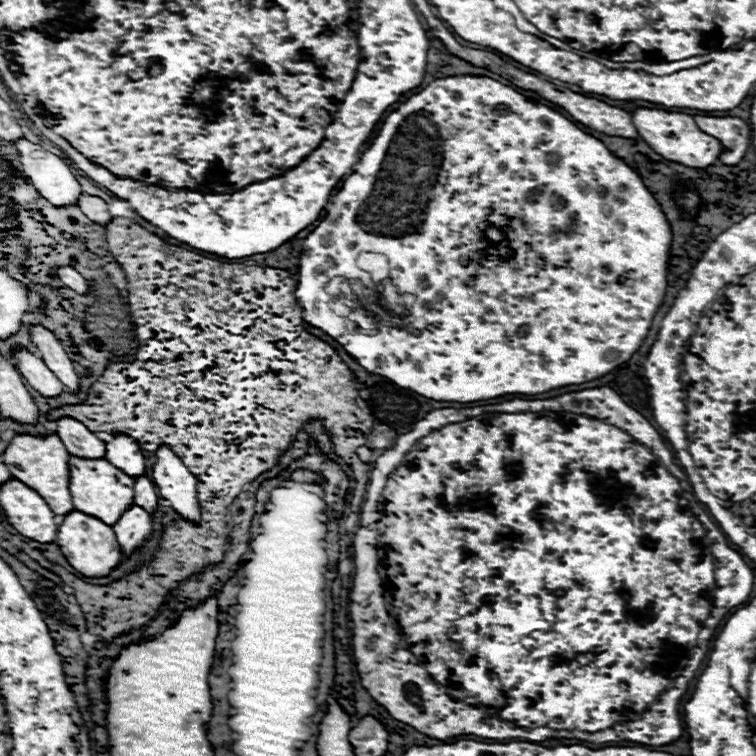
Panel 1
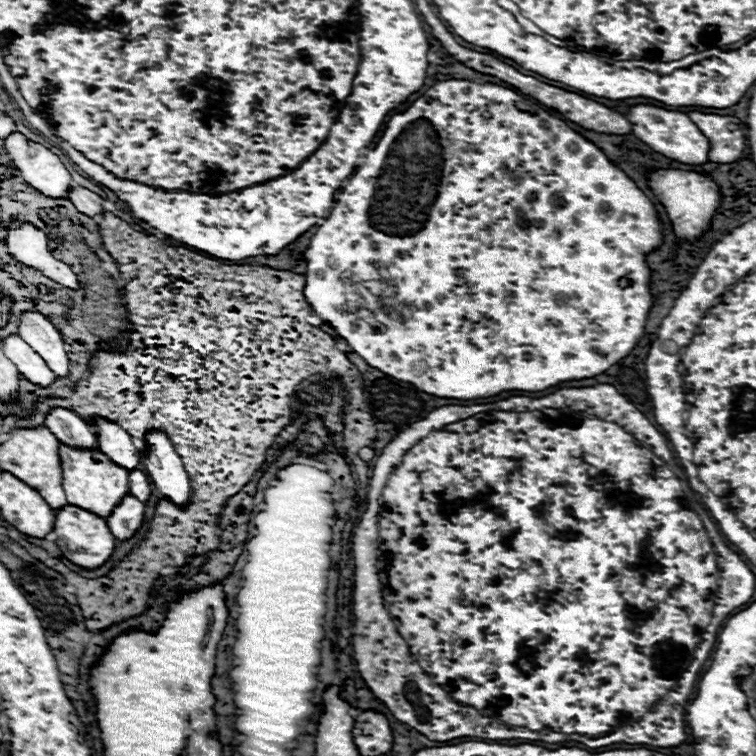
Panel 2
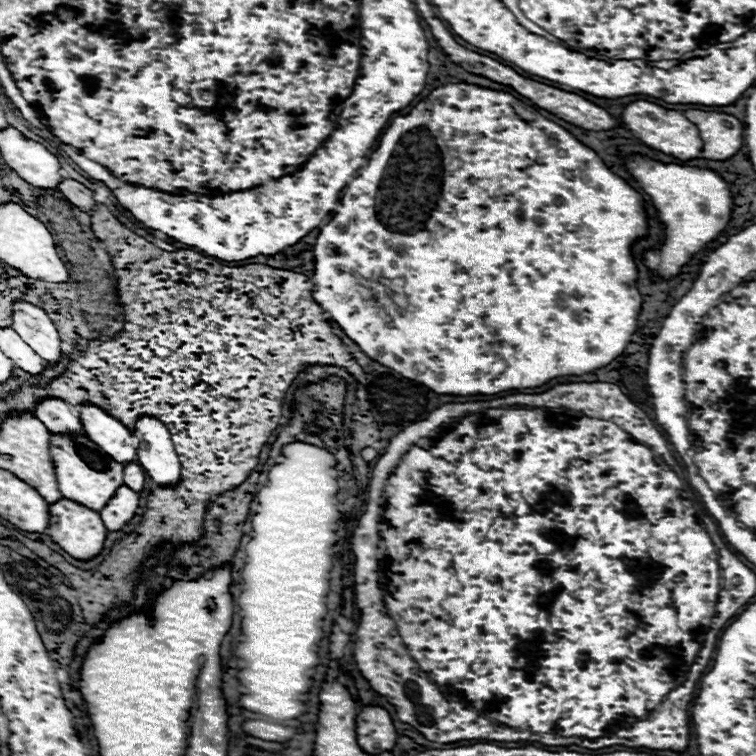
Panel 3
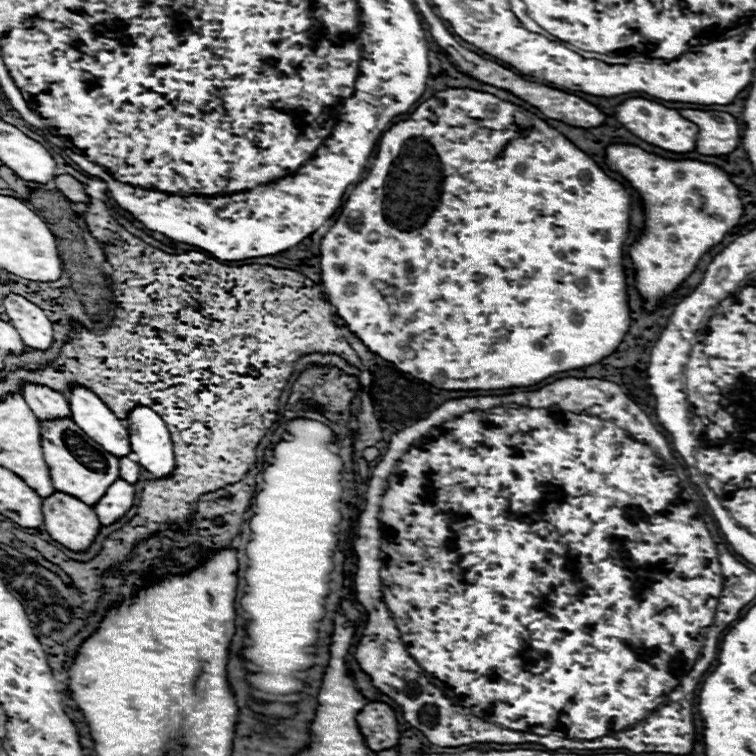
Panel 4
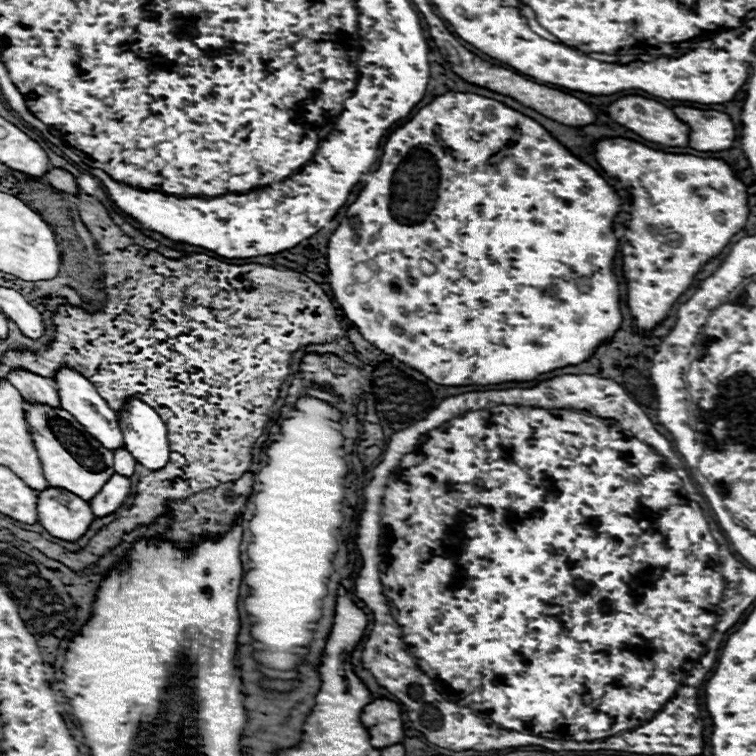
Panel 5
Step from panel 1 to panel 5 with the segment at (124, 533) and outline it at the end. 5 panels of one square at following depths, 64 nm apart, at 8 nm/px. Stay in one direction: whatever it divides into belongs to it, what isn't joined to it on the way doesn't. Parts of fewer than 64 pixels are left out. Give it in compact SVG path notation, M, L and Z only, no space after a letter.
M112 474L108 482L102 486L102 490L88 500L88 504L96 516L108 516L118 506L122 506L128 494L130 494L130 480L120 474Z

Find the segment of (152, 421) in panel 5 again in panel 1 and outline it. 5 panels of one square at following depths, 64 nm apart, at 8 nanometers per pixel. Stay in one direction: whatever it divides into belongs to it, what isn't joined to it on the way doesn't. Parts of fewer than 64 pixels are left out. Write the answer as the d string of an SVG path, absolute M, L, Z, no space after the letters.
M162 444L154 456L156 462L152 464L150 476L158 488L160 498L168 500L168 504L184 518L190 518L190 522L198 522L200 506L196 498L196 478L186 470L170 446Z

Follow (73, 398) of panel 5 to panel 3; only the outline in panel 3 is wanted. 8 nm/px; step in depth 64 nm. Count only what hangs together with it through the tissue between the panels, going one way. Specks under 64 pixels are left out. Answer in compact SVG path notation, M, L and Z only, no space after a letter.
M94 404L80 406L80 422L92 442L102 446L106 454L118 458L118 462L132 462L136 456L136 446L132 432L114 416L104 412Z

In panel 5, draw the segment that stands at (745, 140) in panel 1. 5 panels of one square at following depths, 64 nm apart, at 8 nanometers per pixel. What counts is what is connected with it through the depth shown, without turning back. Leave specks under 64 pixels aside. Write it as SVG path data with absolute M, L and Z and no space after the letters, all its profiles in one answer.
M674 106L678 120L690 126L690 148L700 152L728 150L734 142L734 124L728 114L716 110L698 110L690 106Z

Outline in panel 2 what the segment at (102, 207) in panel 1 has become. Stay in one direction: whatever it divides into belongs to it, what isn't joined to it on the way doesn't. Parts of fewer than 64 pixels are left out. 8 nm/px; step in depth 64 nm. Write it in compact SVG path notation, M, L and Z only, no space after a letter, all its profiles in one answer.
M70 186L68 200L86 216L100 216L104 212L100 196L82 186Z

